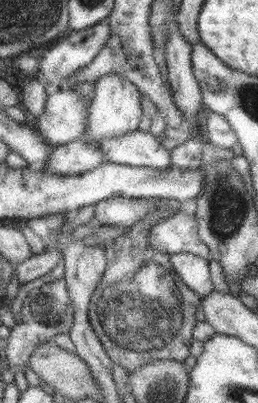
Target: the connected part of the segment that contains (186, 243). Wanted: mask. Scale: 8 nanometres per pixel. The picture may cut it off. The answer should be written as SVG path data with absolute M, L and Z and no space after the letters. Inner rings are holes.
M180 211L173 217L158 222L156 226L152 226L148 241L160 252L170 254L190 252L209 261L213 260L212 249L200 236L196 212L188 214Z

